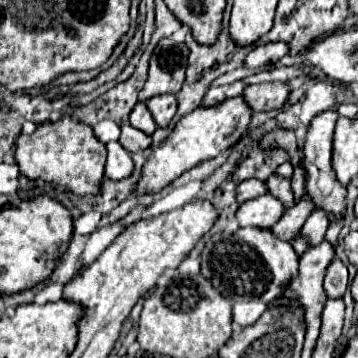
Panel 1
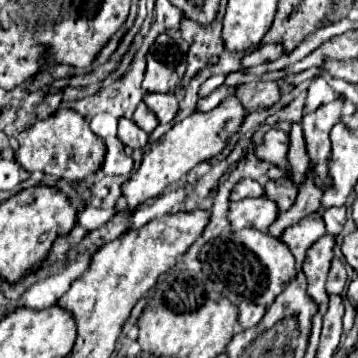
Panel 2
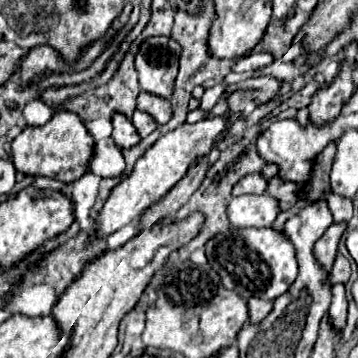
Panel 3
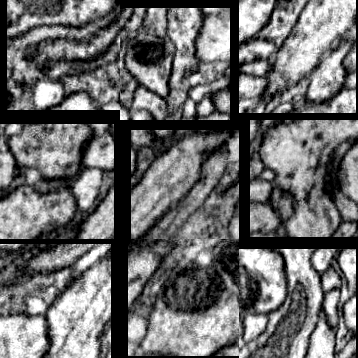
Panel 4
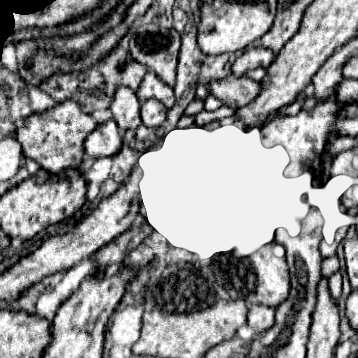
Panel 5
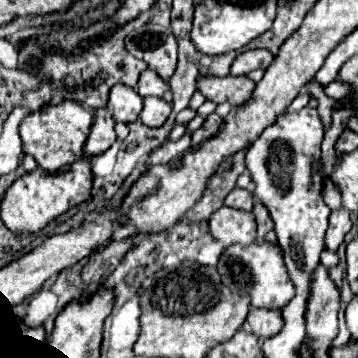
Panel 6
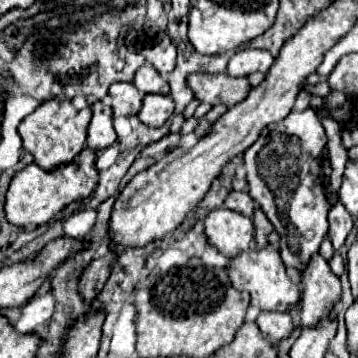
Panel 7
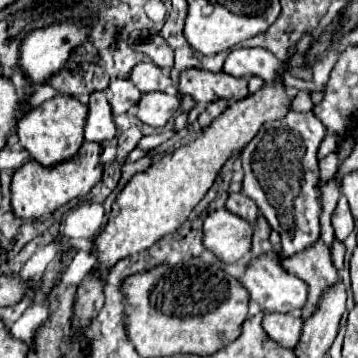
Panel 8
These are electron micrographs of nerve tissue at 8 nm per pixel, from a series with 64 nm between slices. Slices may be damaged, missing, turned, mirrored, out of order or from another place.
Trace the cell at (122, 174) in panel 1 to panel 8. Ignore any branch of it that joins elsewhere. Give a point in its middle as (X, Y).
(100, 126)

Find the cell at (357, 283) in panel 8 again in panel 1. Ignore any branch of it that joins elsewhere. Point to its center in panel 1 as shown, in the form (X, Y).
(357, 245)

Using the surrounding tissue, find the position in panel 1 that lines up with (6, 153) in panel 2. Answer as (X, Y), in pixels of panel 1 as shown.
(6, 153)

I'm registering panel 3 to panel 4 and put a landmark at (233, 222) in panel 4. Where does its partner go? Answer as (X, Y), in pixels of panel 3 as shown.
(227, 206)

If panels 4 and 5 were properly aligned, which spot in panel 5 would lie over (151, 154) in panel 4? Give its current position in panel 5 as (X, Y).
(140, 144)

